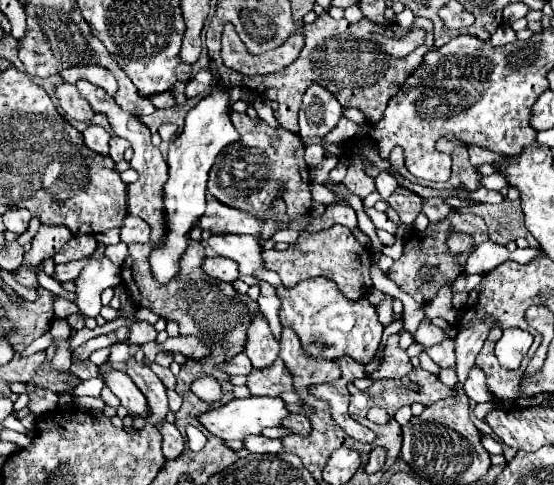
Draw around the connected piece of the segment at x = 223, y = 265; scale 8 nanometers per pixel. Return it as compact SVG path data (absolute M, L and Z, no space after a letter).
M207 257L203 261L203 271L209 275L209 277L215 277L219 281L227 281L227 283L233 283L239 273L237 273L237 263L227 259L227 257Z

